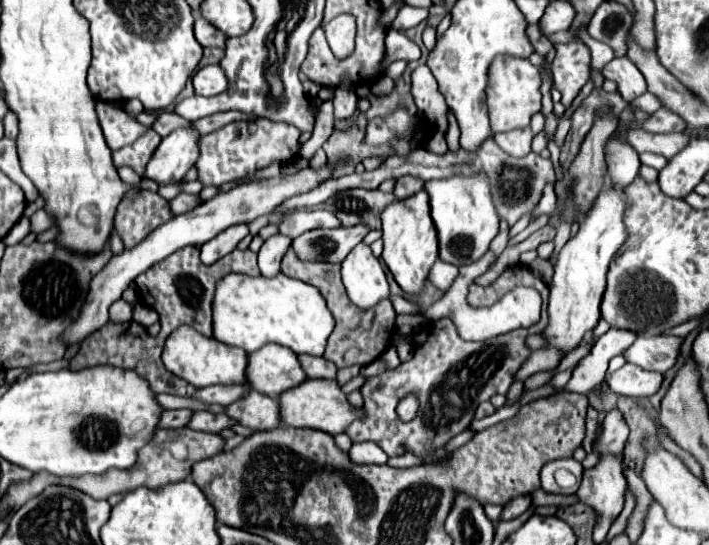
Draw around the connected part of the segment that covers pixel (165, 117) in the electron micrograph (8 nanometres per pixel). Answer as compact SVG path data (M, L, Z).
M161 111L157 113L157 121L153 123L153 129L161 135L161 137L167 137L171 131L179 129L179 127L185 127L187 121L183 117L177 117L177 113L171 113L171 111Z

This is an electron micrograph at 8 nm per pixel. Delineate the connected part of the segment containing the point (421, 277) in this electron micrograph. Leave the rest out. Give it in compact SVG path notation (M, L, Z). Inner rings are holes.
M425 191L415 193L405 201L393 201L381 215L383 219L383 261L393 273L399 287L409 295L419 295L425 289L429 271L439 259L439 239L429 215L429 197Z

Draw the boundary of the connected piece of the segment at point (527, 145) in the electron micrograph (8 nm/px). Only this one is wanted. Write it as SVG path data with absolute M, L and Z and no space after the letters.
M529 127L525 129L513 129L507 133L497 133L495 135L497 145L505 149L511 157L525 157L531 153L531 141L533 141L533 131Z

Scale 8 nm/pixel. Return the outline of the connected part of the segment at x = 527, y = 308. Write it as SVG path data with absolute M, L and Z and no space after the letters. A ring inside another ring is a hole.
M487 251L479 261L473 261L473 265L463 265L467 267L465 273L471 273L471 277L465 277L463 281L463 267L459 267L459 277L455 279L455 283L449 287L449 291L433 305L425 311L425 317L430 321L437 321L442 318L450 318L455 325L457 325L457 331L459 335L465 339L465 341L487 341L491 337L497 337L497 335L503 335L503 333L509 333L513 329L519 329L519 327L529 327L529 325L535 325L539 321L539 315L541 315L541 295L537 289L533 287L515 287L511 291L507 291L499 301L495 301L493 305L489 307L471 307L467 305L465 301L465 293L467 293L467 287L471 285L471 281L477 277L477 275L483 275L489 265L497 259L497 255L493 251Z

